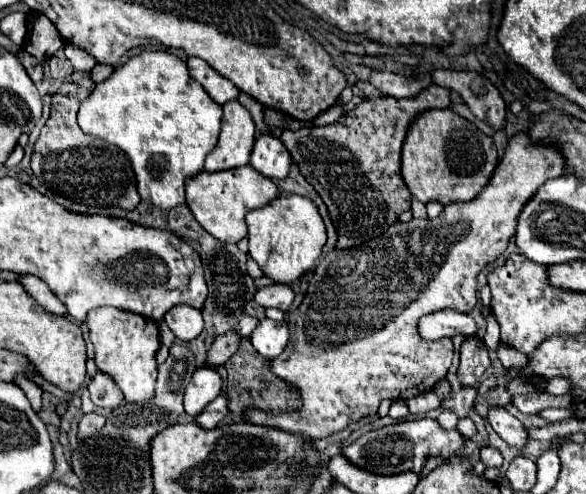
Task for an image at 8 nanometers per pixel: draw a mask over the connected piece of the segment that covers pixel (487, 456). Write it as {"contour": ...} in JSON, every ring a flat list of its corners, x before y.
{"contour":[[489,446,489,448,483,448,481,454,479,454,479,458,481,458,481,462,483,462,487,468,489,468,489,466,493,466,493,468,497,466,497,468,499,468,501,462,503,462,501,454,499,454,495,448,491,448,491,446]]}

